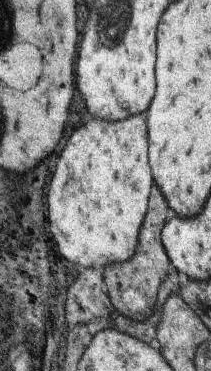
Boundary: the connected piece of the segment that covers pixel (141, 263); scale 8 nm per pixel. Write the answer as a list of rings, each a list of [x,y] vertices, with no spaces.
[[[152,185],[150,199],[148,199],[148,211],[146,211],[146,217],[144,217],[144,227],[142,227],[142,231],[140,231],[140,235],[138,236],[137,246],[133,256],[126,262],[110,264],[101,270],[104,283],[106,287],[108,287],[110,303],[112,303],[112,307],[114,307],[120,315],[132,317],[131,313],[120,300],[122,293],[126,291],[127,287],[141,293],[146,299],[148,309],[154,309],[157,299],[157,289],[171,268],[169,259],[164,253],[164,248],[161,244],[161,229],[165,222],[174,217],[176,217],[176,215],[166,205],[164,198],[160,195],[160,191],[156,189],[156,185]]]

